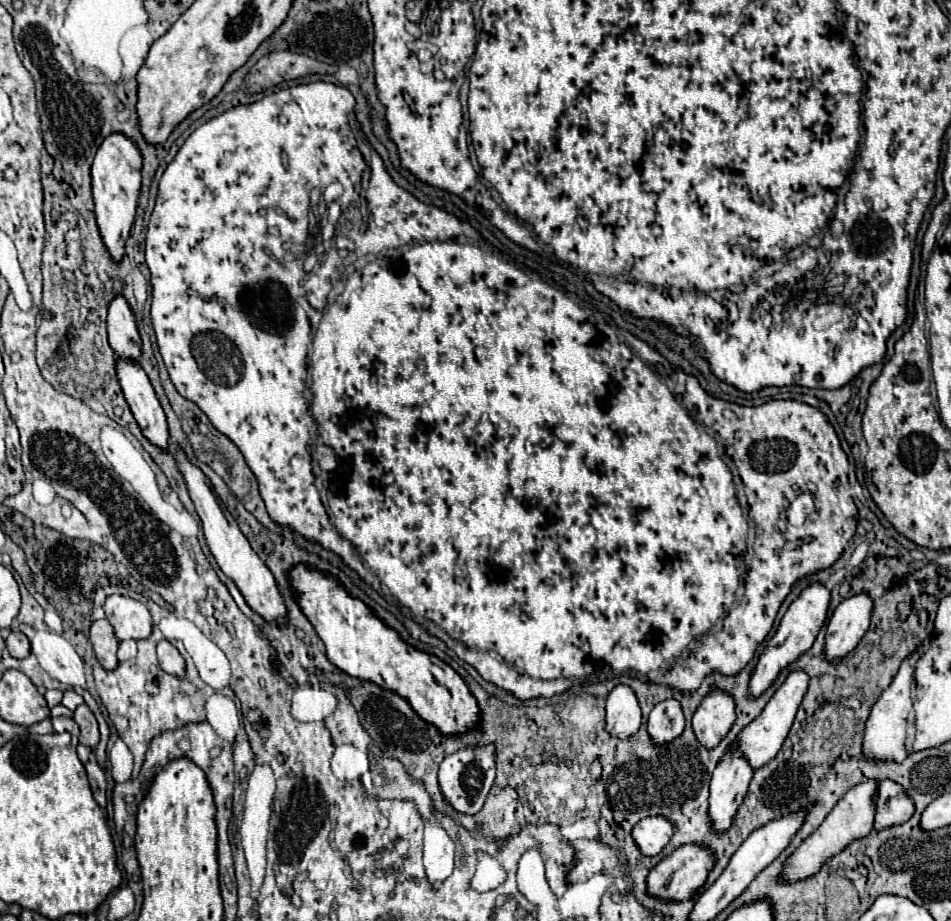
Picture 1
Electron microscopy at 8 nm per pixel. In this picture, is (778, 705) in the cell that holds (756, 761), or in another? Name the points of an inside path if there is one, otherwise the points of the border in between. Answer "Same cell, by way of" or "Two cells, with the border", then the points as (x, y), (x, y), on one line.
Same cell, by way of (762, 755)

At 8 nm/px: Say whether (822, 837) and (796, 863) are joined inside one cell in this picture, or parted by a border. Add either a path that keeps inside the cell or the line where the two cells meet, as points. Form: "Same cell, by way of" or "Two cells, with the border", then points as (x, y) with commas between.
Same cell, by way of (810, 849)

